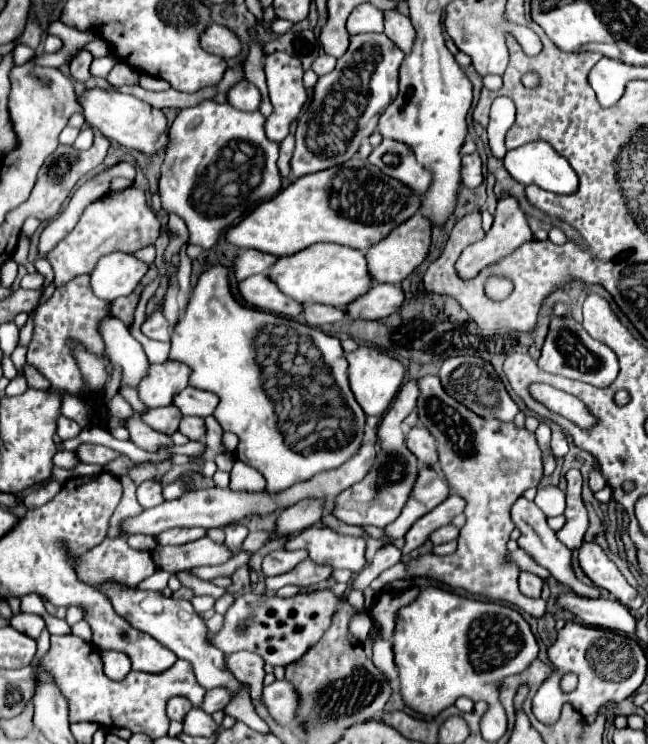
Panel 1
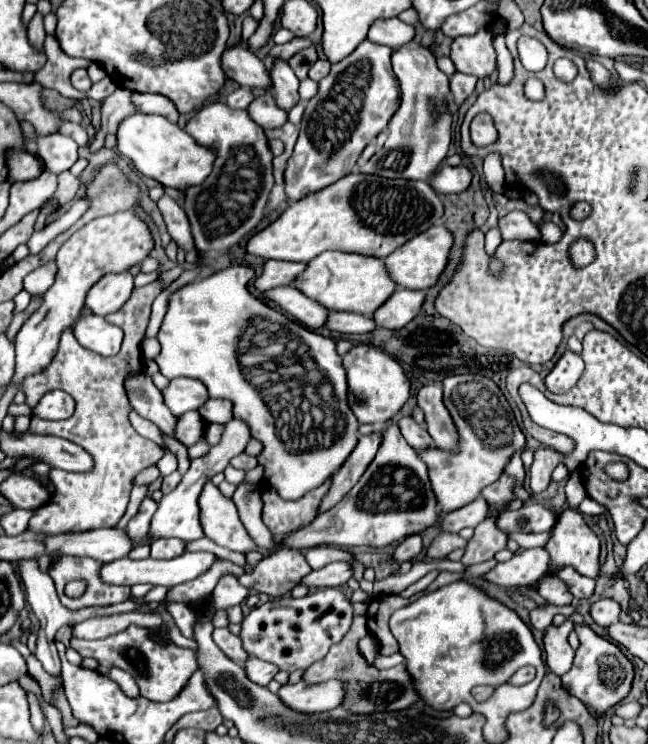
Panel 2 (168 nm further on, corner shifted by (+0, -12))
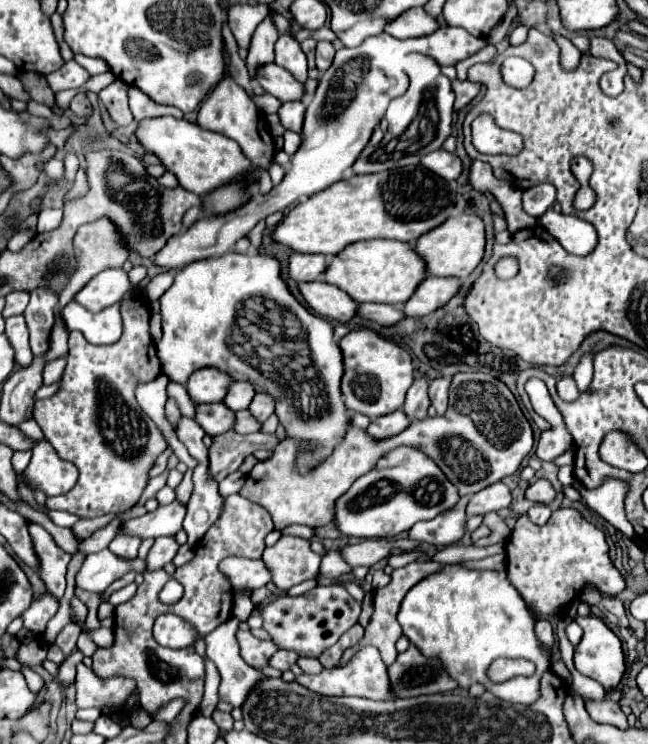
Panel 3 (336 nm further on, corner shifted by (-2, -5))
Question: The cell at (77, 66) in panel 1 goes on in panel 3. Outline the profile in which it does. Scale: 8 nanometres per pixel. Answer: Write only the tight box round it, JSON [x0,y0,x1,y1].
[45,61,89,93]

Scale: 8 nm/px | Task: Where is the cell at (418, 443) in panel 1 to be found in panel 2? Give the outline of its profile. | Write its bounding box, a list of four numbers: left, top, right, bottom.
[399,416,433,452]

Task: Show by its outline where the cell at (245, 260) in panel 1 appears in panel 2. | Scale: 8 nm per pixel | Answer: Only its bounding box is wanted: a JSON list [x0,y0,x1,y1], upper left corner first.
[255,260,305,292]

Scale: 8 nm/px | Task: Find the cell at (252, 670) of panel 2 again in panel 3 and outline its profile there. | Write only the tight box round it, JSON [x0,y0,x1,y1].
[271,649,299,671]

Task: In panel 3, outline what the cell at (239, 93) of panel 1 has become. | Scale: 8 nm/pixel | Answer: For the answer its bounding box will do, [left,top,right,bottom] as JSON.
[279,101,305,133]

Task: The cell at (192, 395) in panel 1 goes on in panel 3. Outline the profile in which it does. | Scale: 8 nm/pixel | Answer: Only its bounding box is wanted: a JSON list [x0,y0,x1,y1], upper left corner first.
[225,381,255,411]

